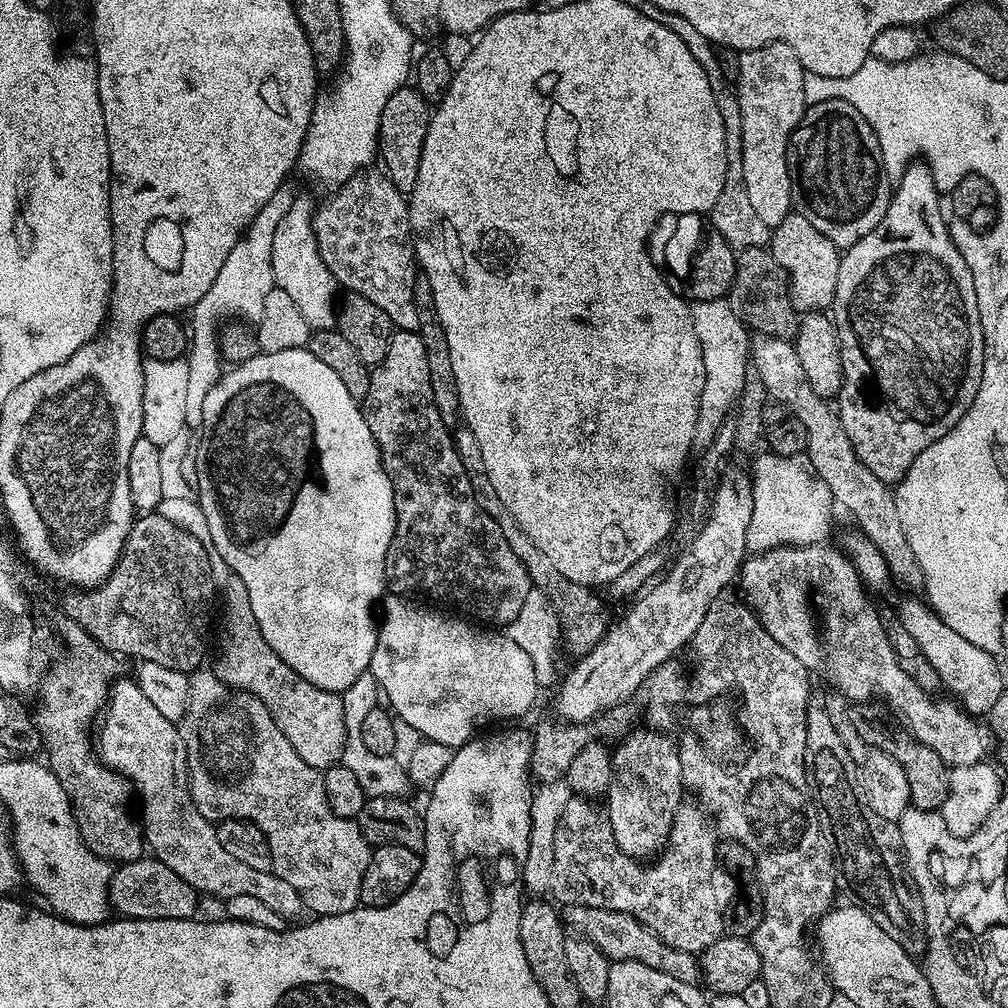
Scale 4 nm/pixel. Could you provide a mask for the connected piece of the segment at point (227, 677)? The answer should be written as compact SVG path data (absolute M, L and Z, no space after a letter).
M210 555L210 574L216 583L219 603L224 603L220 612L220 633L214 636L216 661L210 664L211 671L232 688L253 692L266 706L270 718L274 718L278 730L286 734L302 762L321 770L341 763L344 749L350 744L341 693L322 690L314 686L314 682L306 682L302 674L294 674L294 670L290 670L290 666L270 650L270 642L266 642L266 638L262 638L262 630L258 630L254 610L250 610L250 594L246 594L242 578L226 566L221 556Z

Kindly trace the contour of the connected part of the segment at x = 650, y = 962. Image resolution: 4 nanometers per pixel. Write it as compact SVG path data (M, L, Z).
M566 904L562 908L562 920L575 935L585 936L590 942L594 942L594 946L598 946L598 950L602 950L602 954L610 962L618 960L642 962L642 966L651 966L654 970L662 970L662 974L670 974L670 978L678 978L678 982L695 985L701 983L700 961L697 953L678 950L674 946L662 942L662 938L658 938L658 934L654 934L649 928L642 926L642 922L638 922L638 918L634 918L630 914L622 914L618 910L602 910L598 906Z

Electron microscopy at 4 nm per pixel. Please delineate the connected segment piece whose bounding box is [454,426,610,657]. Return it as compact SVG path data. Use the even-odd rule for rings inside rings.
M466 426L457 427L454 439L458 454L462 458L462 466L470 478L470 486L474 490L474 498L478 502L478 506L483 512L490 514L490 518L494 518L494 522L498 522L502 534L506 534L506 542L510 542L510 550L514 550L514 554L518 554L522 566L526 566L532 586L541 588L545 598L552 603L552 611L556 613L556 619L560 622L563 643L565 645L568 643L569 650L576 652L577 657L586 655L603 638L610 627L610 619L608 620L607 614L604 613L603 602L592 593L595 591L589 585L570 582L570 578L562 578L562 574L558 574L558 570L554 570L554 565L546 558L546 554L542 554L542 550L538 550L538 546L534 546L534 542L530 542L526 530L522 530L522 526L518 526L518 522L514 522L514 518L510 514L510 510L506 510L502 498L498 498L490 474L486 474L486 462L482 462L482 450L478 447L478 438L474 438L470 429Z

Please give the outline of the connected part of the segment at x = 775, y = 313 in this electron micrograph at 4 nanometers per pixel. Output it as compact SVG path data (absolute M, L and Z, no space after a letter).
M767 247L739 249L734 282L726 299L730 310L734 310L734 314L738 314L738 318L753 333L777 336L780 340L795 337L798 313L788 293L788 277Z

